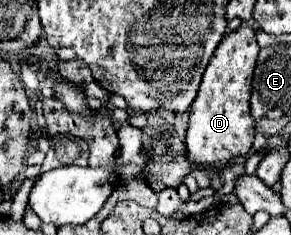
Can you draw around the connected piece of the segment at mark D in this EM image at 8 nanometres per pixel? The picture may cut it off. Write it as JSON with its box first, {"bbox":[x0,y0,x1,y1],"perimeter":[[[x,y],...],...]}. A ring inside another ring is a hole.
{"bbox":[185,24,261,166],"perimeter":[[[247,24],[225,34],[225,38],[219,42],[209,66],[203,72],[199,94],[189,110],[185,144],[195,164],[225,166],[235,156],[249,152],[255,136],[255,120],[249,112],[249,96],[259,50],[261,48],[255,40],[255,30]]]}

